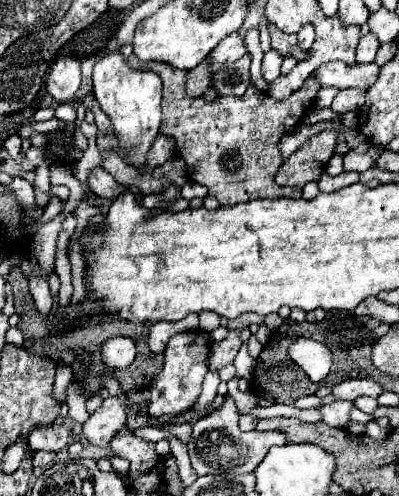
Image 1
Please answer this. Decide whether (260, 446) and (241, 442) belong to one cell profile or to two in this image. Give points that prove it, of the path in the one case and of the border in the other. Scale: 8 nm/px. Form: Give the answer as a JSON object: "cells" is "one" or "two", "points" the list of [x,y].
{"cells":"one","points":[[251,444]]}

